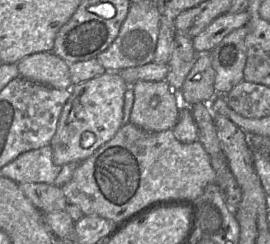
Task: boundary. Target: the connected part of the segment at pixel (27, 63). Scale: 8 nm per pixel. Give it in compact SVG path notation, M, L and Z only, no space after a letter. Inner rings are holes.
M39 52L25 57L17 63L20 77L56 89L70 89L69 63L53 52Z

